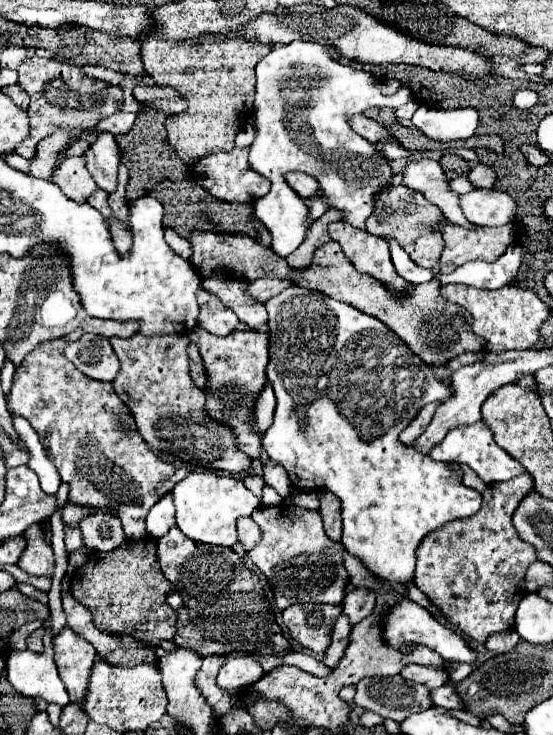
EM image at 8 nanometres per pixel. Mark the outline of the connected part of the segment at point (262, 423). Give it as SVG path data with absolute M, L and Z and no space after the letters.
M266 385L260 393L260 401L256 405L256 433L264 433L270 425L272 425L272 417L274 417L274 391L272 385Z

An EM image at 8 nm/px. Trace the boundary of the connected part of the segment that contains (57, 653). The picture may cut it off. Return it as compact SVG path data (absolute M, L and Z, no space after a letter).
M68 625L54 637L54 663L68 689L70 701L80 701L80 697L86 695L94 661L96 649Z

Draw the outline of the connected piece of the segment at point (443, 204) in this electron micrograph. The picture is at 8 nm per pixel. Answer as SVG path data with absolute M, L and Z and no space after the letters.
M412 159L402 173L402 185L426 195L426 199L438 205L444 217L448 217L450 221L456 221L456 225L474 227L470 221L466 221L460 209L460 195L450 191L450 181L444 175L438 161L434 159L414 161Z

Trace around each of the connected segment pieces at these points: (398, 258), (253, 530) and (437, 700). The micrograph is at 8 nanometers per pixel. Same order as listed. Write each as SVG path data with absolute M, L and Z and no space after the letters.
M388 237L386 241L388 241L388 245L390 245L392 261L394 261L396 271L398 271L400 277L404 277L406 281L410 281L410 283L414 283L414 285L418 285L418 283L426 283L426 281L434 279L432 269L422 269L422 267L418 267L416 263L412 263L410 257L406 255L406 251L396 243L396 239Z
M240 517L236 521L238 541L242 543L244 551L250 551L256 543L260 543L260 527L254 523L252 517Z
M444 685L440 689L434 689L432 691L432 701L434 705L440 705L440 707L446 707L446 709L462 709L464 711L464 701L458 697L454 685Z

